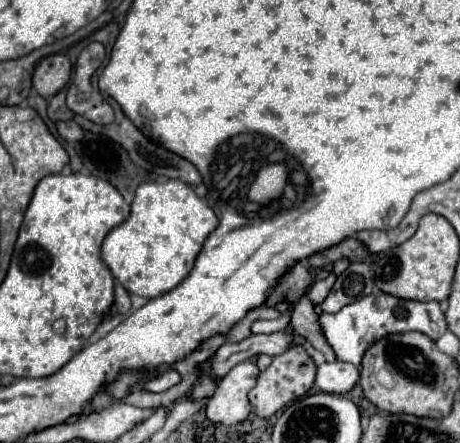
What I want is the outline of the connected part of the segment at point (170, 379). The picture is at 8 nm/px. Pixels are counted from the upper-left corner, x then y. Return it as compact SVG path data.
M160 366L154 374L158 374L158 378L146 384L146 388L152 390L152 392L164 392L170 386L174 386L174 384L180 382L180 374L174 372L174 370L170 370L170 366Z

